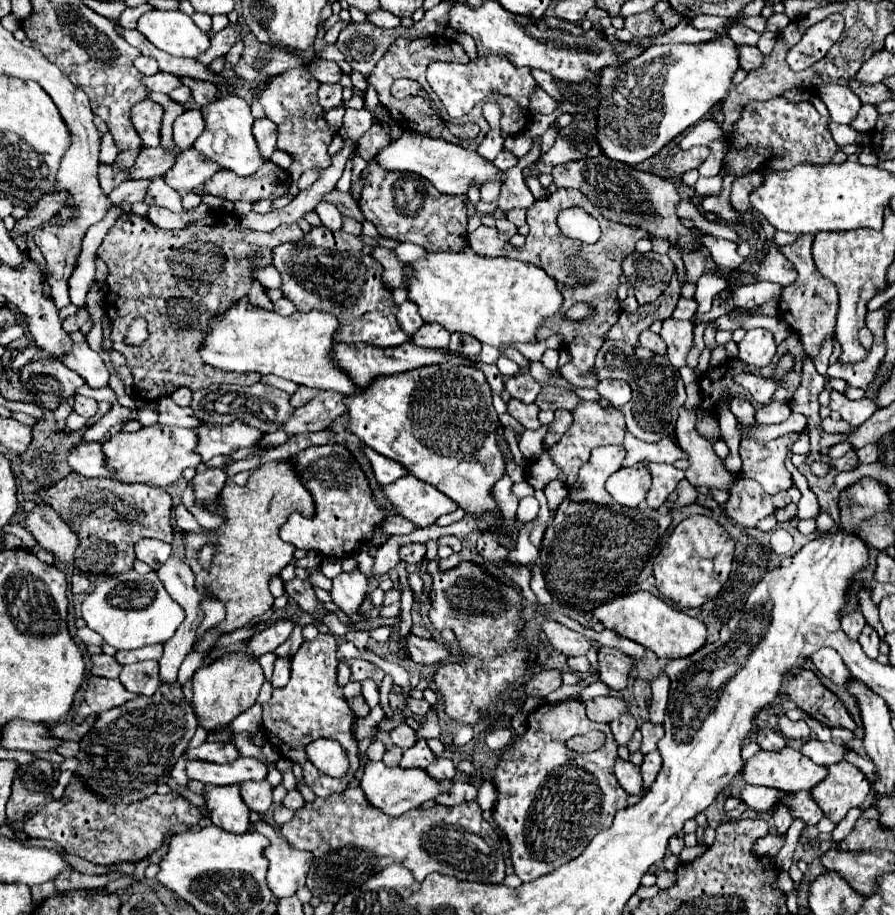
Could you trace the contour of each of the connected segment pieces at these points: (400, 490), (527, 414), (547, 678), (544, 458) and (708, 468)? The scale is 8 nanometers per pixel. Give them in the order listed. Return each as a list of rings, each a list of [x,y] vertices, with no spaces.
[[[404,475],[392,485],[382,485],[382,493],[384,499],[394,505],[396,515],[402,515],[420,529],[432,525],[438,517],[456,511],[452,499],[412,475]]]
[[[510,399],[508,401],[508,413],[526,429],[538,429],[540,423],[538,423],[538,407],[534,403],[522,403],[518,399]]]
[[[548,669],[548,671],[540,671],[538,675],[534,675],[532,679],[524,681],[522,689],[528,697],[546,697],[548,693],[552,693],[554,689],[558,689],[562,685],[560,681],[560,671]]]
[[[542,453],[538,459],[530,461],[526,465],[526,473],[528,473],[526,483],[532,485],[534,489],[544,489],[554,479],[564,483],[564,473],[560,471],[560,467],[554,461],[550,461],[548,453]]]
[[[680,407],[676,421],[676,439],[680,447],[688,453],[690,467],[686,469],[686,479],[698,487],[720,487],[728,489],[734,477],[724,469],[722,459],[712,451],[712,443],[702,439],[696,431],[696,411]]]

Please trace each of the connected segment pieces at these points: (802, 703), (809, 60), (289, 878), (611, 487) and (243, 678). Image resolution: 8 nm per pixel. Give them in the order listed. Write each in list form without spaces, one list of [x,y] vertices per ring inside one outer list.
[[[802,669],[794,681],[792,681],[792,691],[788,697],[810,717],[818,719],[826,727],[846,727],[850,731],[856,729],[854,719],[848,715],[848,711],[842,707],[838,697],[822,687],[820,679],[810,671]]]
[[[820,21],[818,25],[812,27],[812,33],[808,37],[802,37],[788,51],[786,62],[794,71],[812,67],[816,61],[820,61],[830,51],[830,47],[840,39],[840,35],[842,33],[838,33],[838,23]]]
[[[262,819],[252,823],[252,829],[268,837],[270,841],[270,845],[264,849],[264,857],[270,861],[266,873],[268,887],[276,897],[294,895],[296,889],[304,885],[308,871],[308,853],[284,843],[284,837],[280,837],[274,827]]]
[[[636,463],[630,469],[620,469],[606,481],[606,491],[612,495],[612,501],[624,507],[638,507],[646,499],[648,485],[652,477],[642,463]]]
[[[246,643],[240,647],[240,651],[226,655],[226,657],[218,659],[216,663],[202,667],[194,673],[192,705],[194,705],[196,717],[198,717],[198,725],[202,729],[206,729],[208,733],[230,727],[230,721],[234,717],[238,717],[242,711],[250,709],[256,703],[256,697],[264,683],[264,675],[262,675],[258,661],[246,659],[244,649],[246,649]]]

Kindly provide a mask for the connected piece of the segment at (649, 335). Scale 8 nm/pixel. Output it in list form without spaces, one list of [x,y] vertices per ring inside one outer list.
[[[652,331],[640,333],[638,345],[640,345],[640,347],[646,347],[646,349],[658,353],[658,355],[666,355],[666,345],[664,345],[664,341],[662,341],[656,333],[652,333]]]

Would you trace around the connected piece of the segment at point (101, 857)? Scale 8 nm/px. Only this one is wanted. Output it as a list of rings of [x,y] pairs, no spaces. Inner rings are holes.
[[[70,781],[60,801],[50,801],[36,815],[24,821],[24,833],[28,837],[52,839],[60,843],[68,855],[82,857],[96,865],[116,865],[122,861],[136,863],[146,855],[150,855],[152,851],[156,851],[158,847],[162,847],[164,835],[168,831],[168,811],[170,811],[170,827],[176,823],[186,823],[188,827],[196,827],[202,817],[200,807],[188,803],[178,793],[170,793],[164,799],[152,795],[132,805],[110,805],[100,797],[96,797],[94,793],[88,793],[84,785],[76,785],[76,781]],[[164,811],[166,811],[166,821],[164,821]],[[88,823],[94,823],[96,827],[88,827]]]

